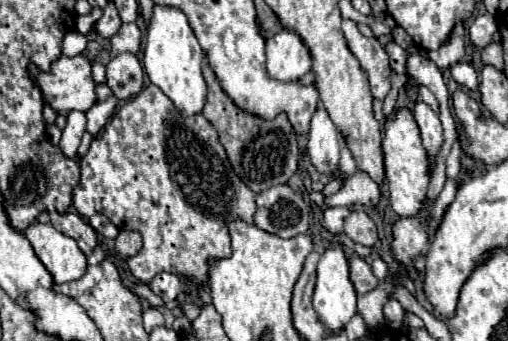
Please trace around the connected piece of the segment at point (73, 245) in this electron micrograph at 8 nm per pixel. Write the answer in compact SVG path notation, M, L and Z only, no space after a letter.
M33 223L25 229L37 257L53 275L55 283L81 279L87 271L87 257L77 247L77 241L59 233L53 225Z

